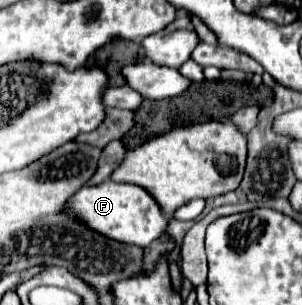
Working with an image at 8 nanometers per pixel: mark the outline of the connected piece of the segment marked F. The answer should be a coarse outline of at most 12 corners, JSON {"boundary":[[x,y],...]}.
{"boundary":[[81,188],[69,214],[117,242],[149,246],[169,216],[145,188]]}

